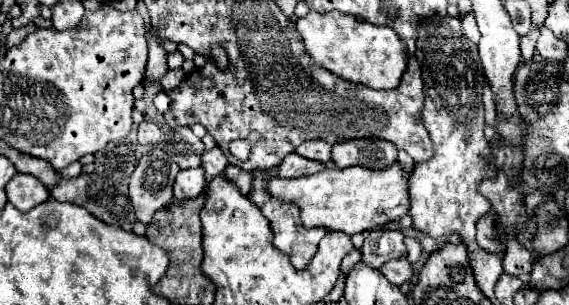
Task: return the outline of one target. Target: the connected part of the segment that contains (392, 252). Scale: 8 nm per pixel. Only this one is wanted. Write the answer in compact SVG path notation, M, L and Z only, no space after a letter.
M370 230L364 234L364 246L360 248L362 260L372 266L380 268L382 264L406 256L406 246L402 242L404 234L400 230Z

